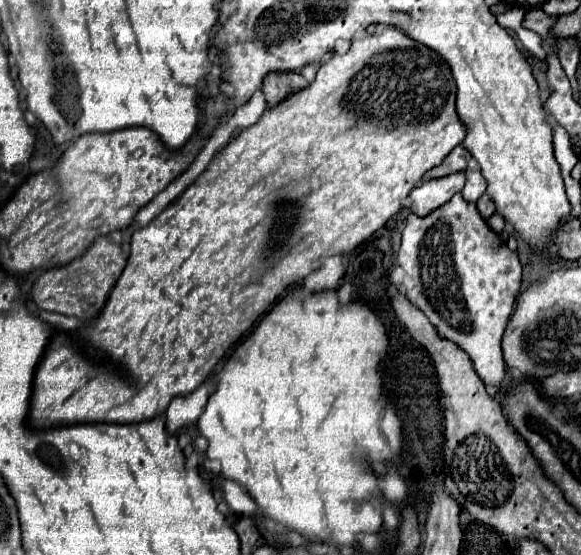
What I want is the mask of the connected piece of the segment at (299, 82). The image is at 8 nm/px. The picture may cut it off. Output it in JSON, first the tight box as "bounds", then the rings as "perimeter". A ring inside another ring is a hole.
{"bounds":[263,73,309,107],"perimeter":[[[273,73],[267,75],[263,81],[263,95],[269,107],[279,105],[281,101],[285,101],[291,93],[305,89],[309,83],[299,75],[299,73]]]}

